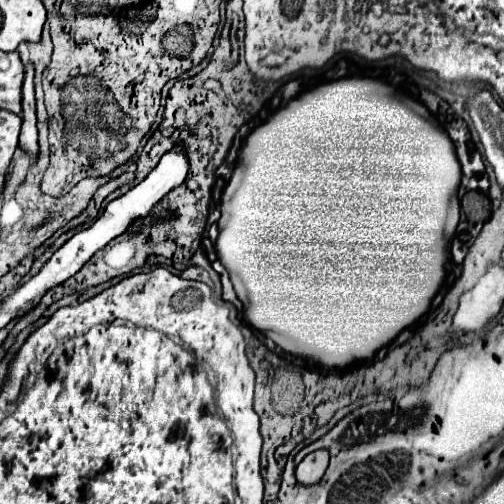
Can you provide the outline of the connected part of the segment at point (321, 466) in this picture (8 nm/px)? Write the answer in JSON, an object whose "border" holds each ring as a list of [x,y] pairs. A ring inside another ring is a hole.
{"border":[[[316,450],[308,454],[298,466],[296,466],[296,480],[302,486],[314,486],[322,480],[324,470],[328,468],[328,450]]]}

